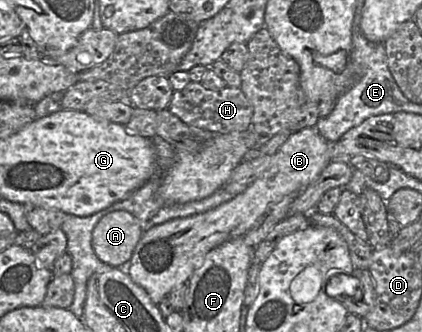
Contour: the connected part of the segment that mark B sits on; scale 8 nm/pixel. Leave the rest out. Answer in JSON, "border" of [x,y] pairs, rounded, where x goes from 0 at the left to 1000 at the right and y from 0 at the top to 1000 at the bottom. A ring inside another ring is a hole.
{"border":[[[725,383],[692,401],[645,470],[647,479],[637,506],[611,539],[588,557],[576,578],[562,584],[547,602],[488,639],[415,657],[367,678],[336,702],[303,789],[301,825],[318,852],[348,880],[365,916],[374,919],[410,870],[431,852],[441,852],[460,813],[479,798],[481,780],[495,756],[536,726],[576,714],[642,614],[661,608],[682,584],[713,581],[787,485],[782,431],[742,383]]]}

